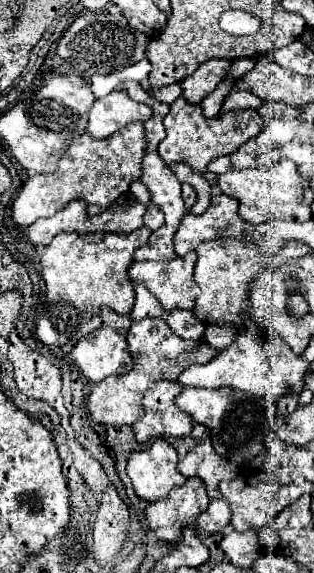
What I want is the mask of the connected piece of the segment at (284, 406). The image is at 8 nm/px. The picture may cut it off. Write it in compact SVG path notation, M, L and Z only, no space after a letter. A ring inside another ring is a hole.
M288 393L288 395L278 399L278 413L282 413L282 415L292 413L296 407L298 407L298 395L296 393Z

